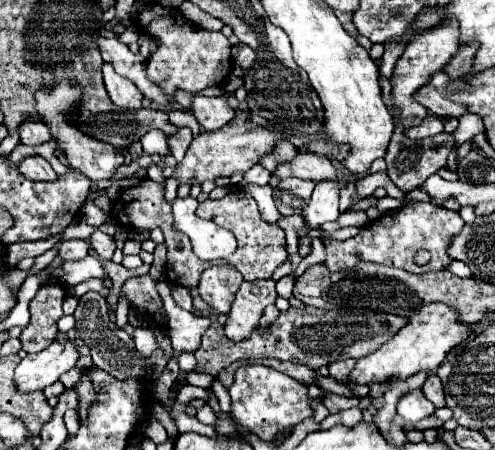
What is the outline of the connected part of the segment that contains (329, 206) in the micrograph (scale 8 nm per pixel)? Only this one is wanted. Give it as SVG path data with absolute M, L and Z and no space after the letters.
M349 175L343 179L327 179L315 185L307 209L301 213L311 229L321 227L325 221L335 221L339 217L339 191L347 185L357 185L361 177Z

